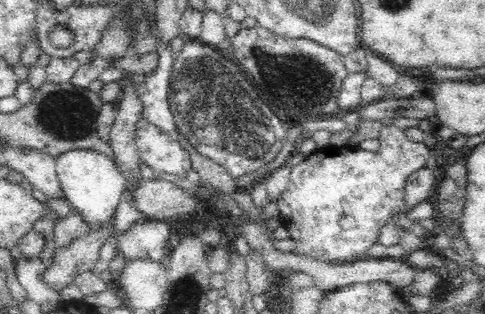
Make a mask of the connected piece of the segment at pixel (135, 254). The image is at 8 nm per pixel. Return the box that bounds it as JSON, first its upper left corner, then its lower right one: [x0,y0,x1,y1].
[117,219,171,262]

